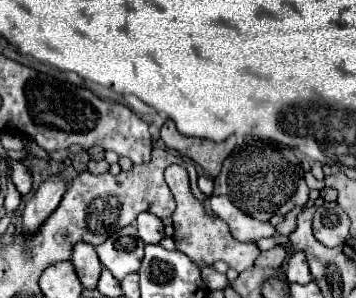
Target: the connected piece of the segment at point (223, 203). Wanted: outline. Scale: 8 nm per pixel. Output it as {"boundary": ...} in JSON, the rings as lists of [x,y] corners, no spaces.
{"boundary":[[[211,196],[209,200],[213,212],[225,220],[231,228],[231,234],[237,238],[237,240],[243,240],[243,242],[255,242],[263,236],[273,236],[275,234],[275,228],[269,224],[269,222],[259,222],[259,220],[253,220],[249,218],[247,214],[243,214],[237,206],[233,206],[229,202],[229,198],[225,196]]]}

